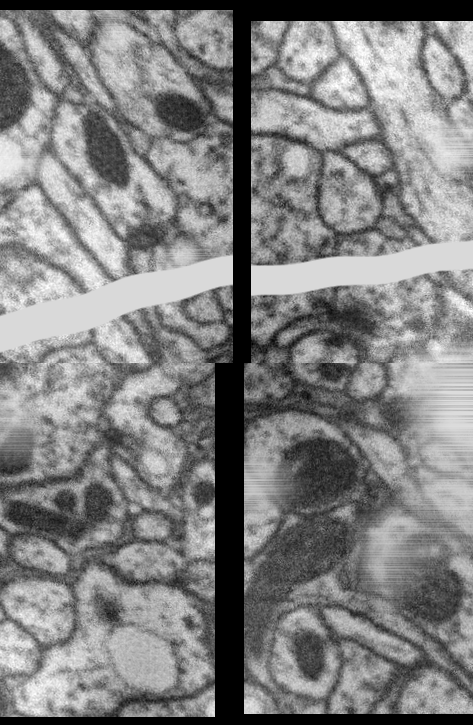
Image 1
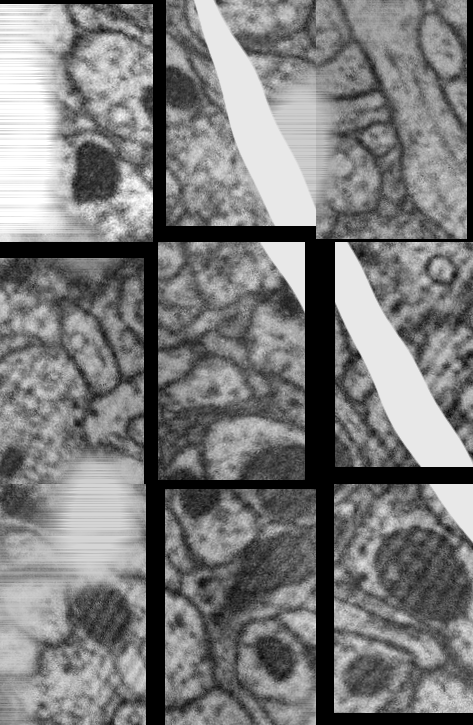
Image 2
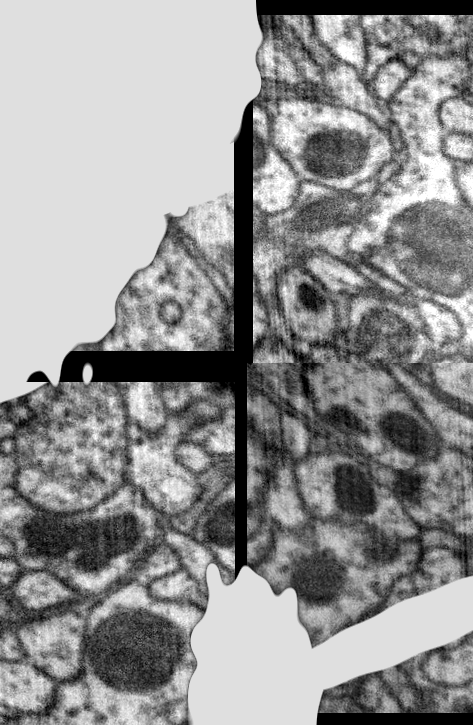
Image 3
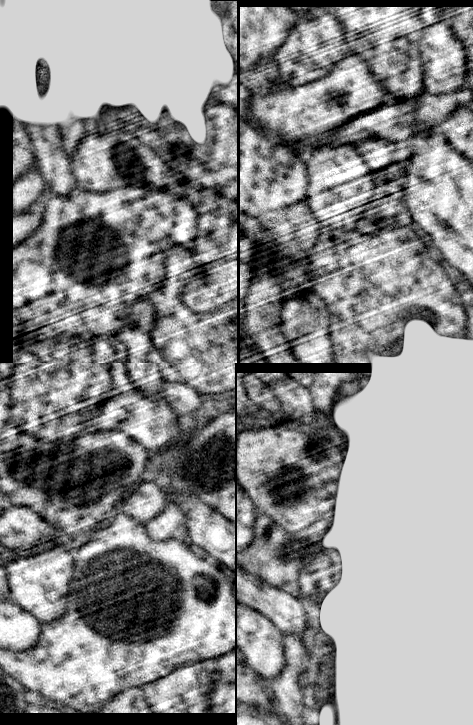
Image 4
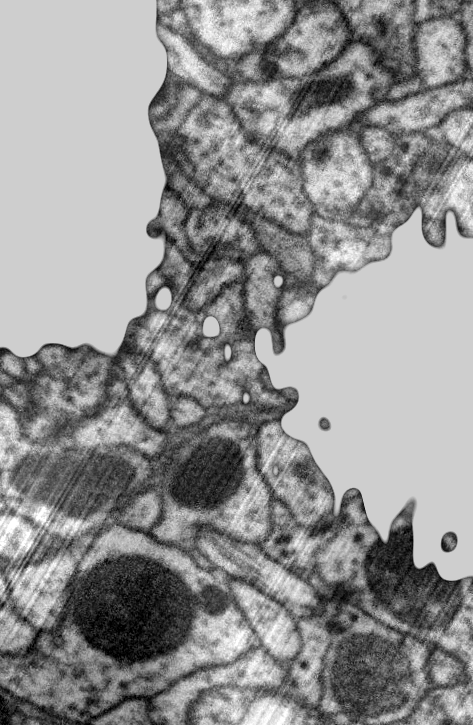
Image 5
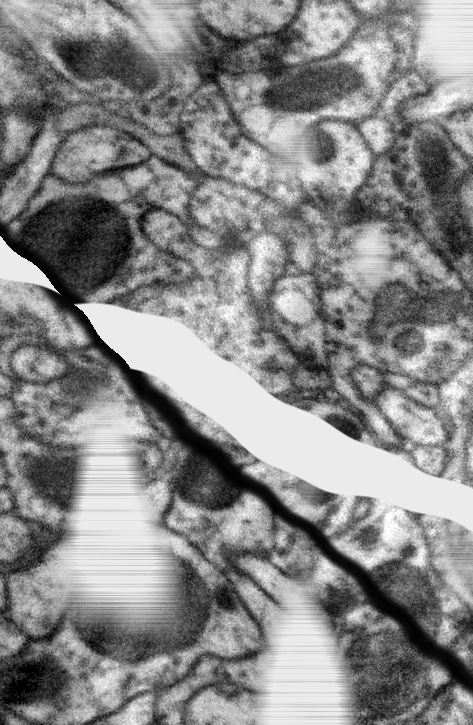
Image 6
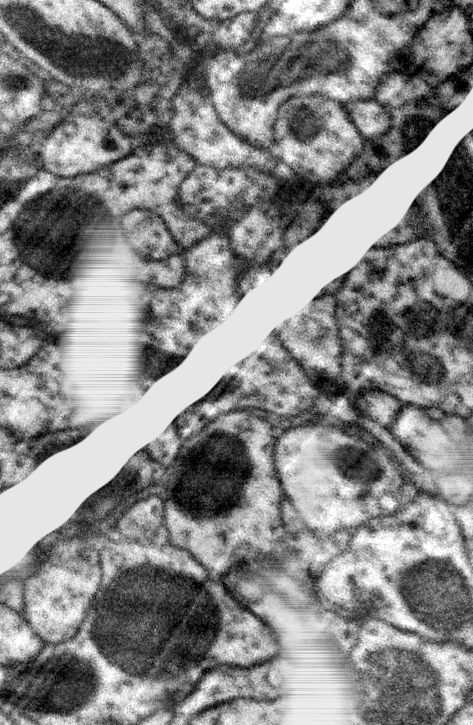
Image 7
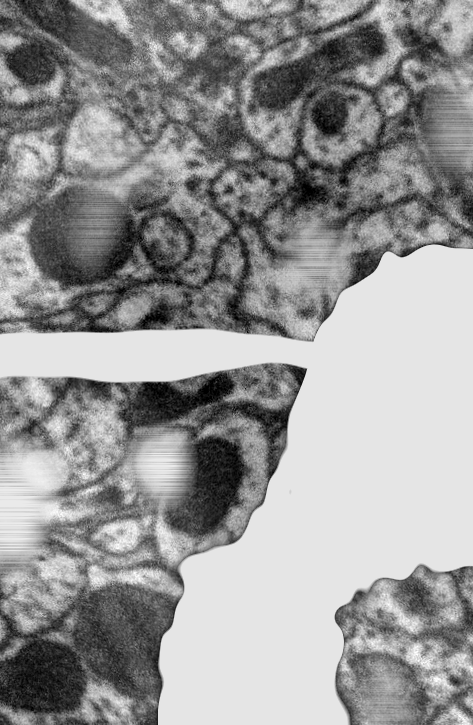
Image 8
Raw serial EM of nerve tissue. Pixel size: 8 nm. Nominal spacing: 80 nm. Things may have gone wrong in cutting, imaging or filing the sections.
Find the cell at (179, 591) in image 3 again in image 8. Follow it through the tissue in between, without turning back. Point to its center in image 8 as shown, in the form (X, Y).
(212, 518)

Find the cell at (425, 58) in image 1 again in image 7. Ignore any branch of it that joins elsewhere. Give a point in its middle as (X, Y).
(446, 49)

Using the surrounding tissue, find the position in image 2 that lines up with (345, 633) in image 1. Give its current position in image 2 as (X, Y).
(339, 623)

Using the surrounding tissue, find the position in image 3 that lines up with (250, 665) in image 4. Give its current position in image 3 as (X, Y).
(291, 326)

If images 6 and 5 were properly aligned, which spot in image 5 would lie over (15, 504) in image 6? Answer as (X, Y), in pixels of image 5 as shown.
(10, 501)

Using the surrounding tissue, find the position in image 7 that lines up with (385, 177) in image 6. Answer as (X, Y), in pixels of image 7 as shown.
(373, 164)

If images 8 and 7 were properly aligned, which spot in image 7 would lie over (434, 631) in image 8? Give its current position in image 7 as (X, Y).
(456, 624)

